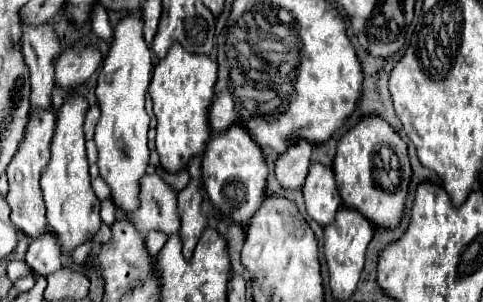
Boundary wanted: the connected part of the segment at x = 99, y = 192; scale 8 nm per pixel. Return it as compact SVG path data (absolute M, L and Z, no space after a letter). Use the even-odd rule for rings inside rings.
M101 177L93 179L93 191L95 191L95 195L97 195L97 199L99 199L99 201L103 201L103 199L109 199L109 197L111 197L111 189L109 189L109 185L107 185Z

